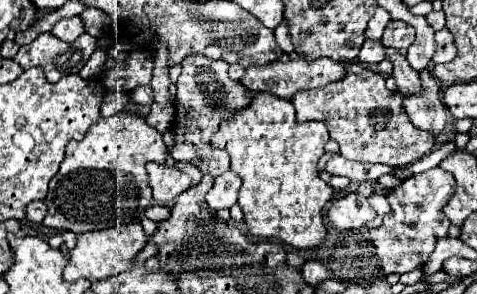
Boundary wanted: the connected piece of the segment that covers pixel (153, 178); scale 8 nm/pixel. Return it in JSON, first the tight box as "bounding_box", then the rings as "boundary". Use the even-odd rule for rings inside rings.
{"bounding_box":[148,163,192,205],"boundary":[[[148,163],[148,175],[158,205],[170,205],[182,191],[192,185],[192,179],[188,175],[164,163]]]}

